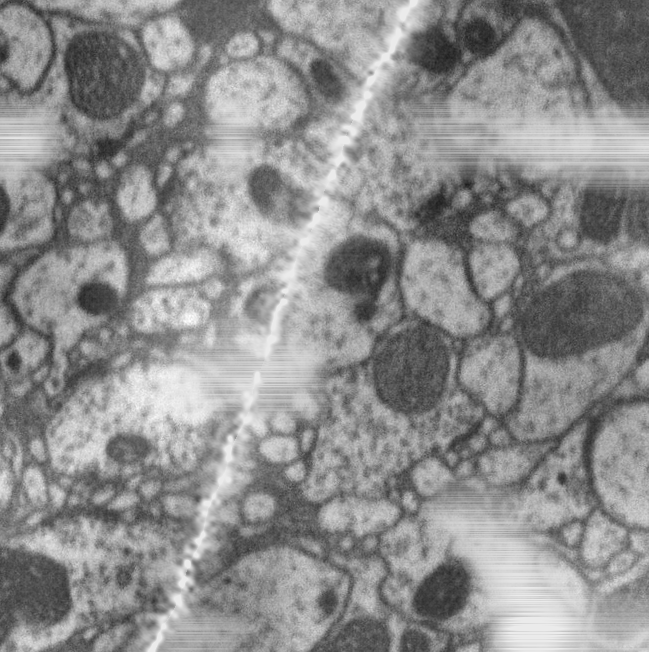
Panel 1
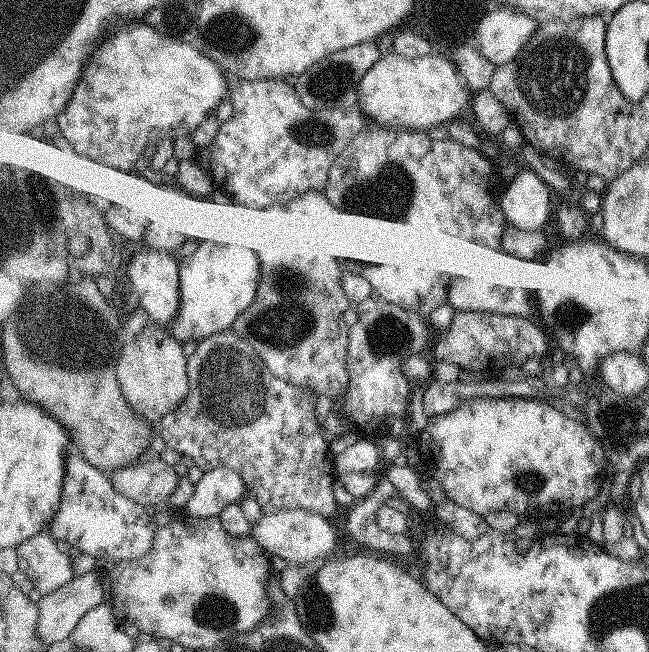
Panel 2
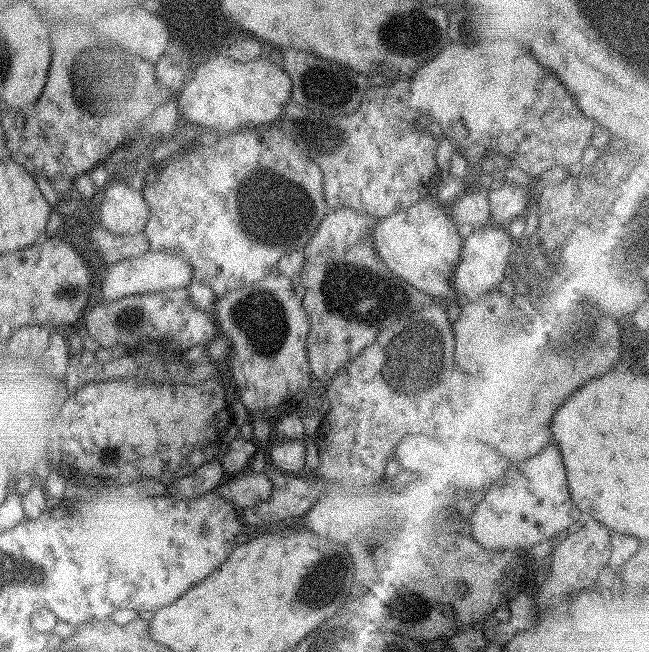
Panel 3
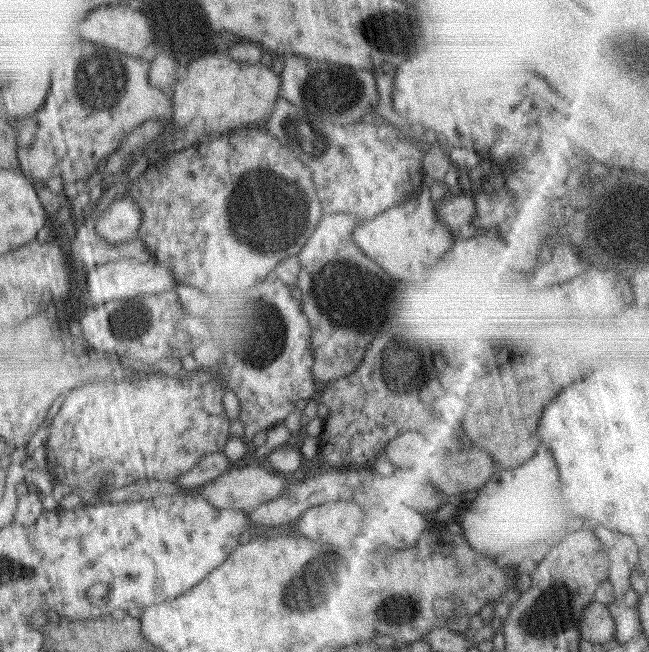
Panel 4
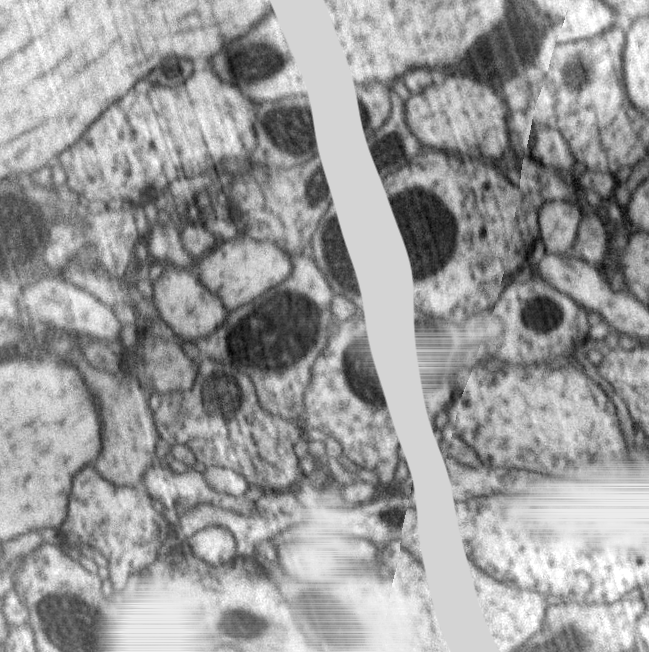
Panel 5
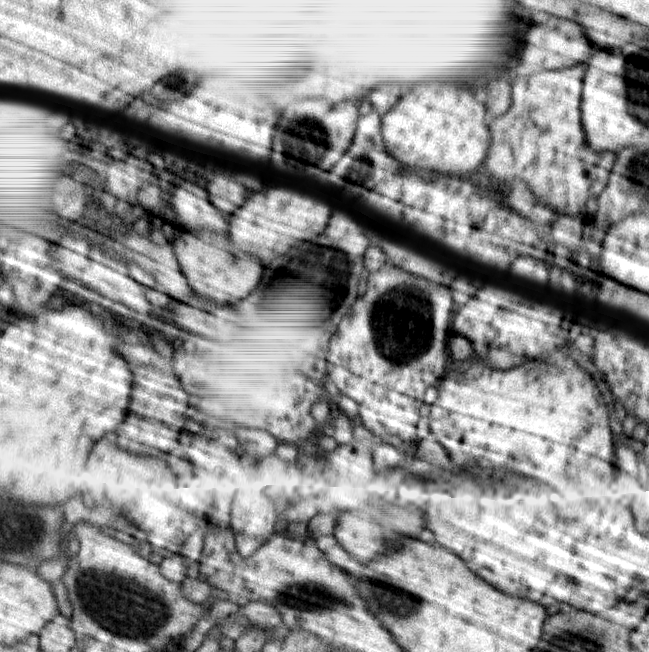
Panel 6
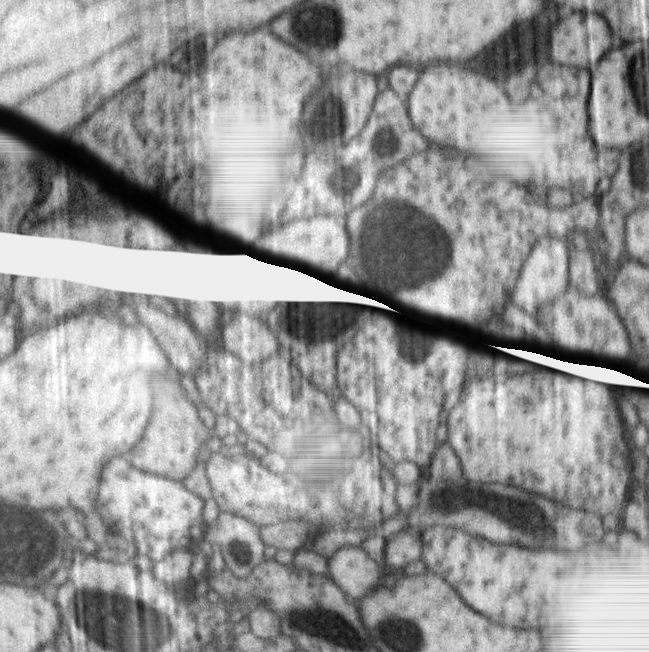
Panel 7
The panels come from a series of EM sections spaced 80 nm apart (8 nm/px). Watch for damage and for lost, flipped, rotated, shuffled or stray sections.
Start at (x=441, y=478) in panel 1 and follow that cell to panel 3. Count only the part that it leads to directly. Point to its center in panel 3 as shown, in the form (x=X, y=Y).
(x=422, y=456)

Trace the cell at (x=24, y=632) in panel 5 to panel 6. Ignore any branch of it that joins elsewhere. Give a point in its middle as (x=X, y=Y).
(x=58, y=639)

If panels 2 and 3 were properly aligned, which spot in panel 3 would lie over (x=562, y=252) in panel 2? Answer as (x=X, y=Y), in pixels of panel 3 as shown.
(x=94, y=250)

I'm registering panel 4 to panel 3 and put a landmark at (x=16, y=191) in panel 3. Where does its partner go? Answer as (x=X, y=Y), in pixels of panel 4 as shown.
(x=15, y=190)

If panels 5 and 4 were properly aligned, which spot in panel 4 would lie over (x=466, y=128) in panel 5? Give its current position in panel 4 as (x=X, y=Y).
(x=203, y=107)

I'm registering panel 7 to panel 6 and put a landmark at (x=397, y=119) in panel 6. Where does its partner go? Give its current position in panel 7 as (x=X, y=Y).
(x=411, y=96)

